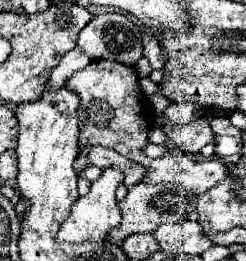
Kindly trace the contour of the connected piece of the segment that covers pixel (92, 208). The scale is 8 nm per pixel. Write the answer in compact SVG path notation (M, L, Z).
M104 169L102 177L98 181L92 183L90 193L86 197L80 197L72 209L68 219L62 223L62 229L58 233L58 239L62 243L84 243L84 241L106 241L108 231L118 227L122 217L120 217L120 209L116 205L116 187L122 183L122 175L120 169Z

